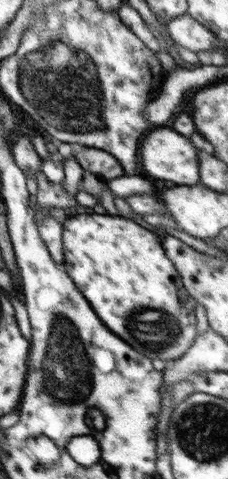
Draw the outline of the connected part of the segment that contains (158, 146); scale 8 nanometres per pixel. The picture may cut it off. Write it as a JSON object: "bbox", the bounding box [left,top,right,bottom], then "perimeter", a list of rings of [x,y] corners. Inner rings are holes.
{"bbox":[140,125,200,185],"perimeter":[[[170,125],[158,130],[150,130],[150,134],[146,134],[146,138],[142,140],[140,146],[140,158],[144,160],[142,166],[144,170],[158,178],[158,180],[170,180],[176,185],[198,184],[200,182],[200,160],[198,160],[198,152],[191,140],[188,140],[182,134],[174,132]]]}

